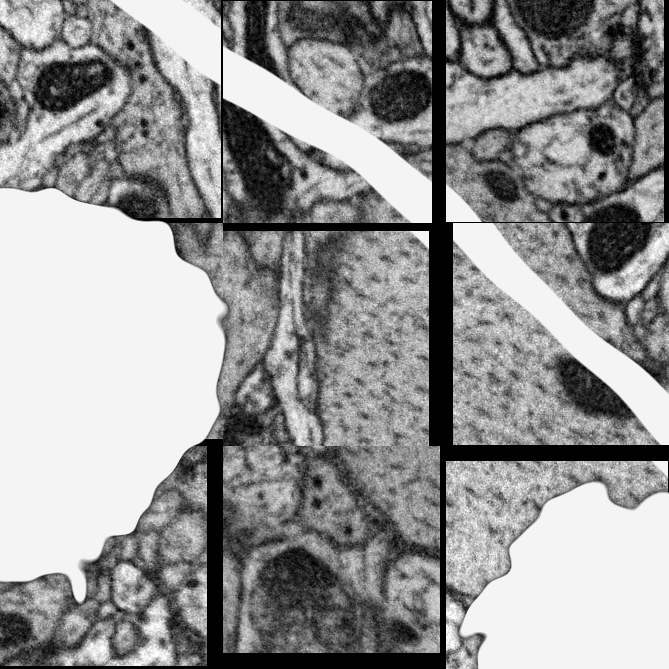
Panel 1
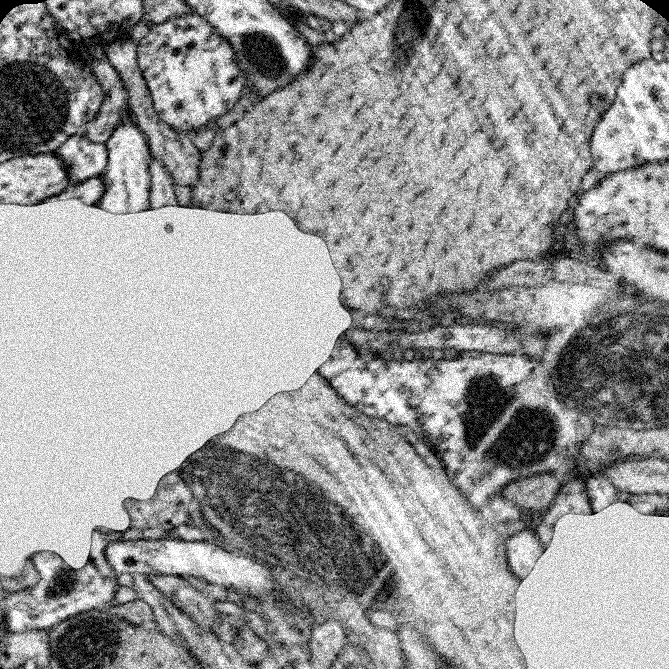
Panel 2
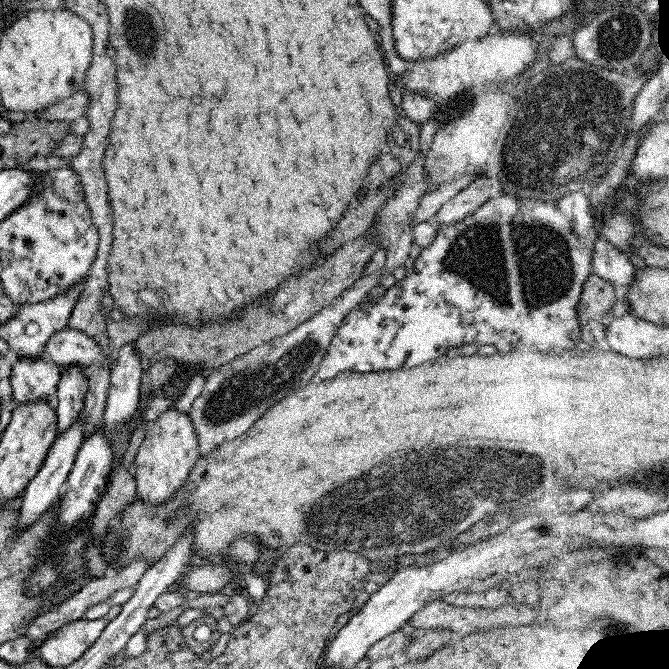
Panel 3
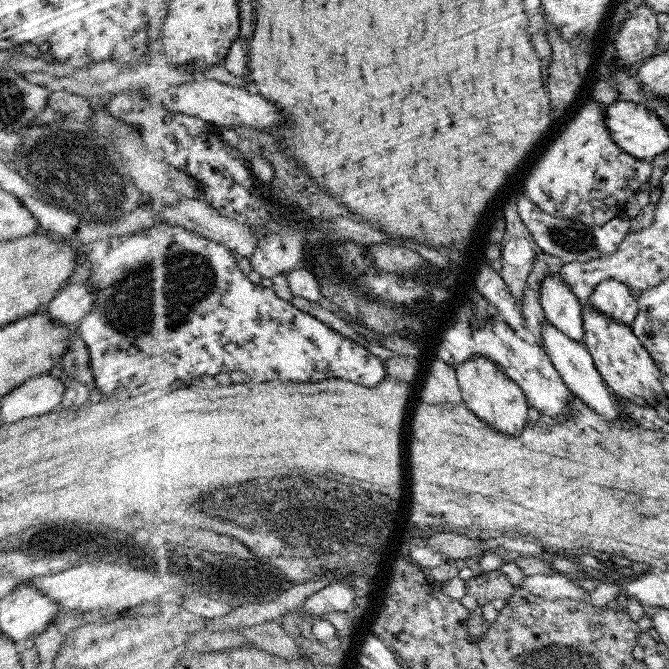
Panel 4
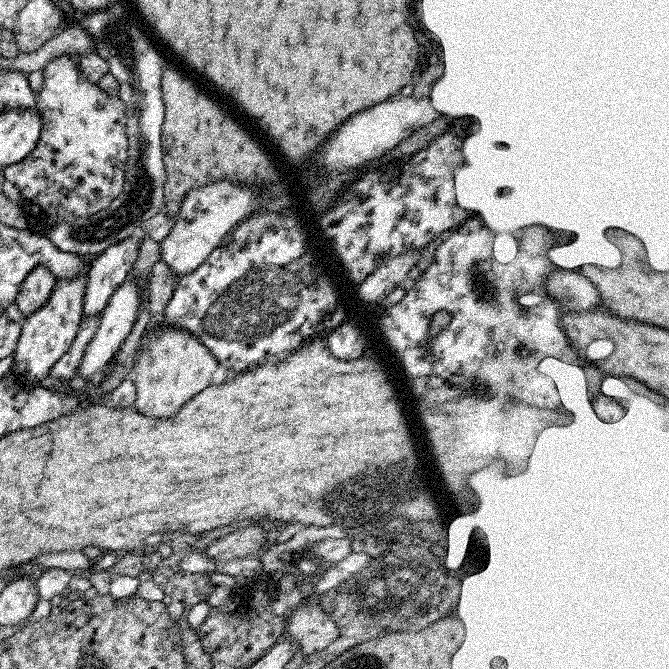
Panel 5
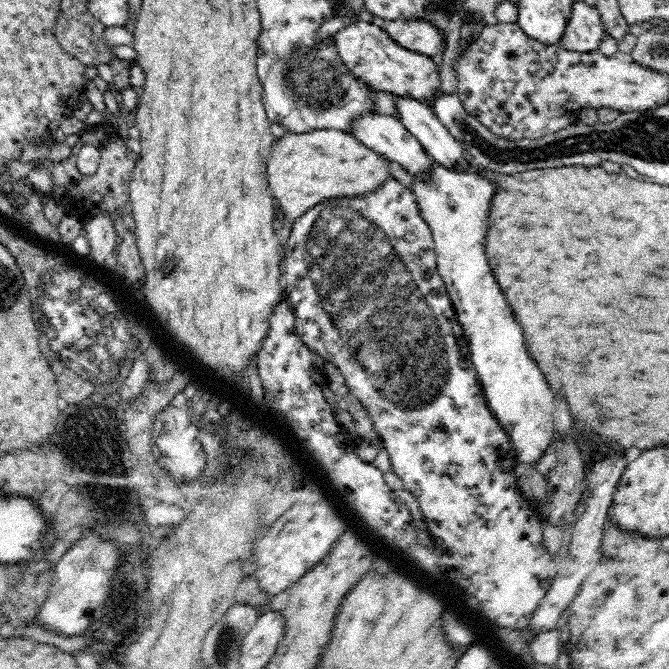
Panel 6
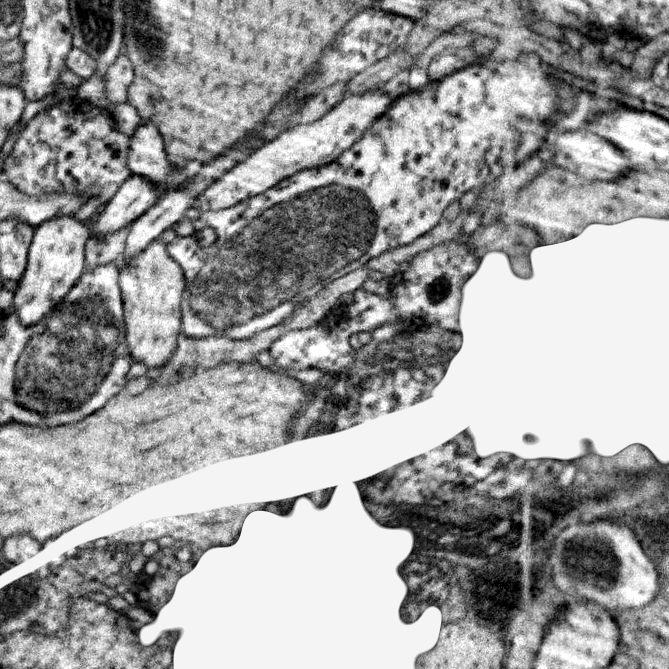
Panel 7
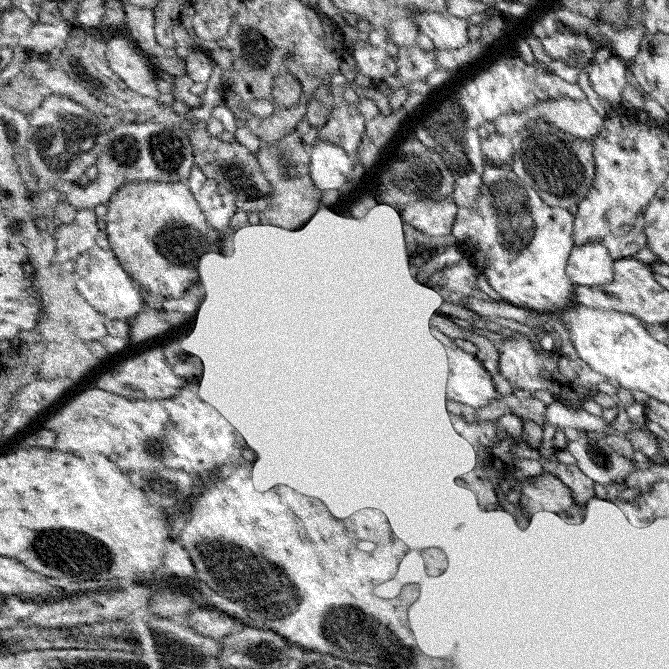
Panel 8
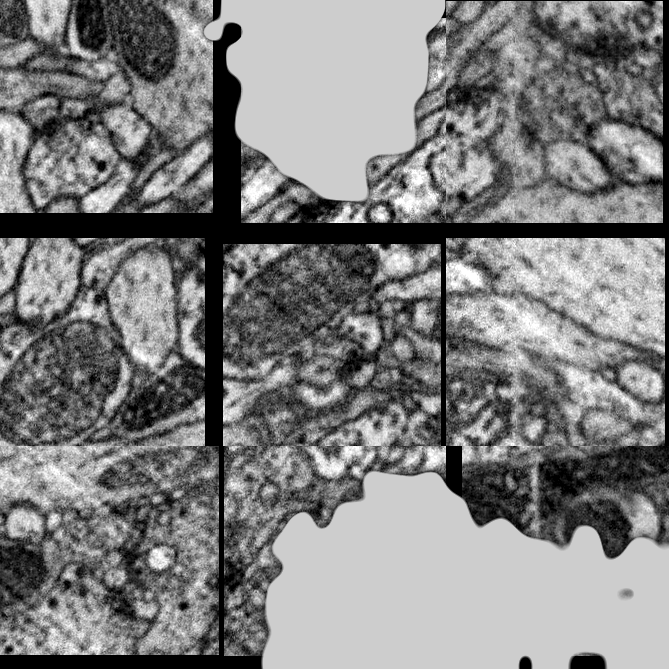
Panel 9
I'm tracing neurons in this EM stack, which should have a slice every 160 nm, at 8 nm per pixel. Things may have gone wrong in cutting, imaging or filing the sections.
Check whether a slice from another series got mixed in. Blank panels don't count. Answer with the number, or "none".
8

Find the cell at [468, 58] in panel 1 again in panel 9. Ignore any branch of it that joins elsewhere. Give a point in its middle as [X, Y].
[9, 138]

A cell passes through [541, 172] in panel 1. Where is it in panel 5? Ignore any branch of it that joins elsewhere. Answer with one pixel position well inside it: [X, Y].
[77, 170]

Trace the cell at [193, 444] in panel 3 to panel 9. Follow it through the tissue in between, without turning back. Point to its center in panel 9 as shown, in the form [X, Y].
[142, 297]

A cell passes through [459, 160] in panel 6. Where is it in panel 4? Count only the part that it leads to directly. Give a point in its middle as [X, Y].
[559, 307]

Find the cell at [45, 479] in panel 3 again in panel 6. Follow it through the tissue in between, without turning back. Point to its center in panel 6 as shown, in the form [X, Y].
[386, 135]

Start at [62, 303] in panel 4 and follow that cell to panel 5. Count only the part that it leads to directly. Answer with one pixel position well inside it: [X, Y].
[574, 290]

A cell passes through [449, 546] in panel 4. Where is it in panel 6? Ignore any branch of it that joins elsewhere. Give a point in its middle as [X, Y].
[100, 235]

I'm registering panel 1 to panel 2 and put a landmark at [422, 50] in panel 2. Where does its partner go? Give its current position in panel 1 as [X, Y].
[616, 423]

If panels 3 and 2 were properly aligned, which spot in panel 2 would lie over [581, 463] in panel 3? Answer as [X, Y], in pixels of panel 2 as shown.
[404, 604]

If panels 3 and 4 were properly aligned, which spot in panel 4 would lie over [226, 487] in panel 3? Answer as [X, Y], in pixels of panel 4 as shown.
[448, 457]

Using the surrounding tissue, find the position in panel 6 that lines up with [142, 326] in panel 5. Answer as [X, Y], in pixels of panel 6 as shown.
[347, 139]

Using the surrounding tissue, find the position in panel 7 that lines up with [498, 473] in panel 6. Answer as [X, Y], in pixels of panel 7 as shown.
[424, 121]

